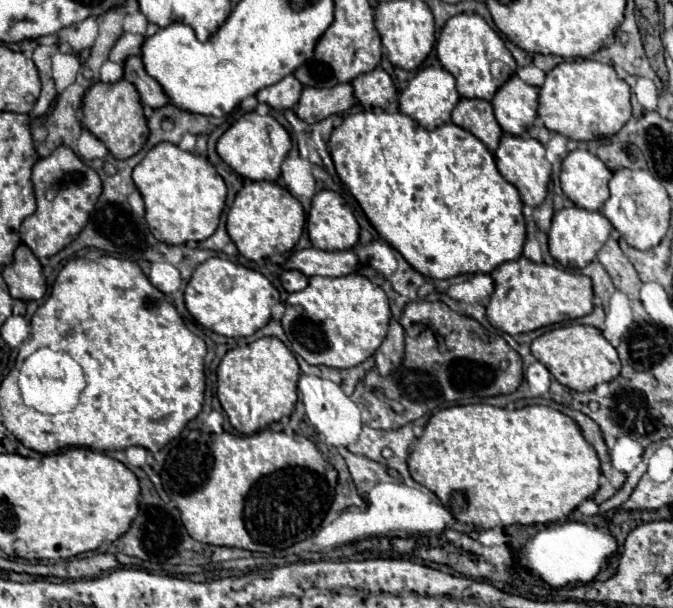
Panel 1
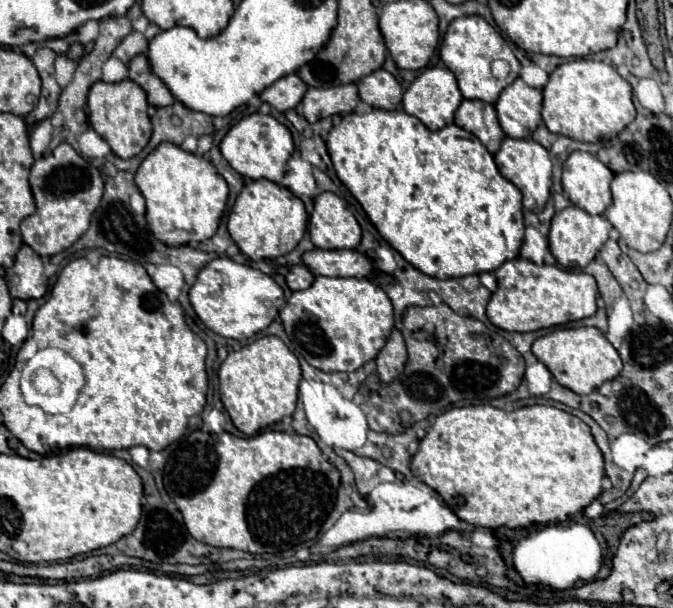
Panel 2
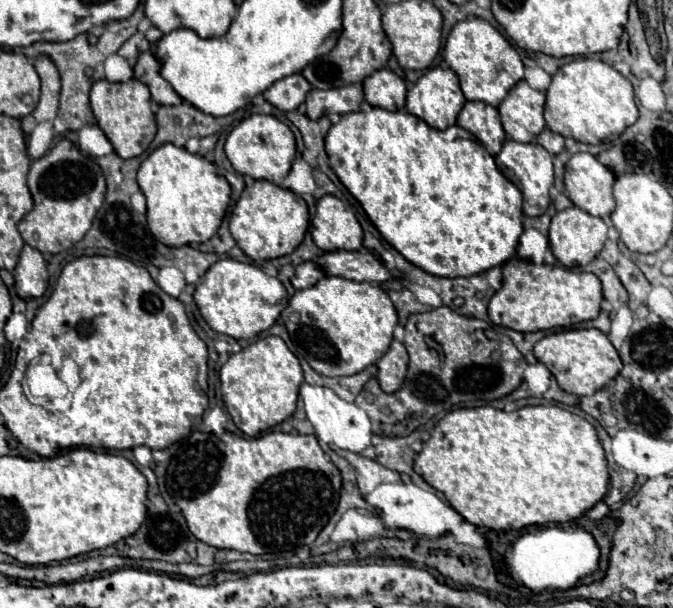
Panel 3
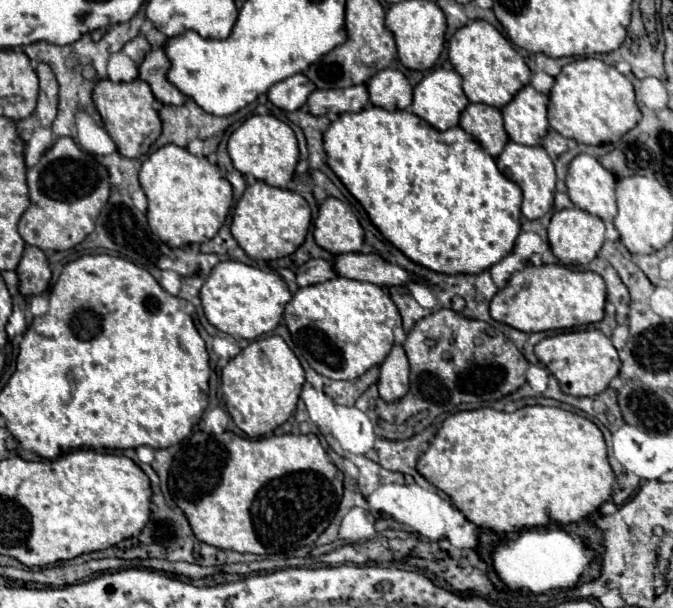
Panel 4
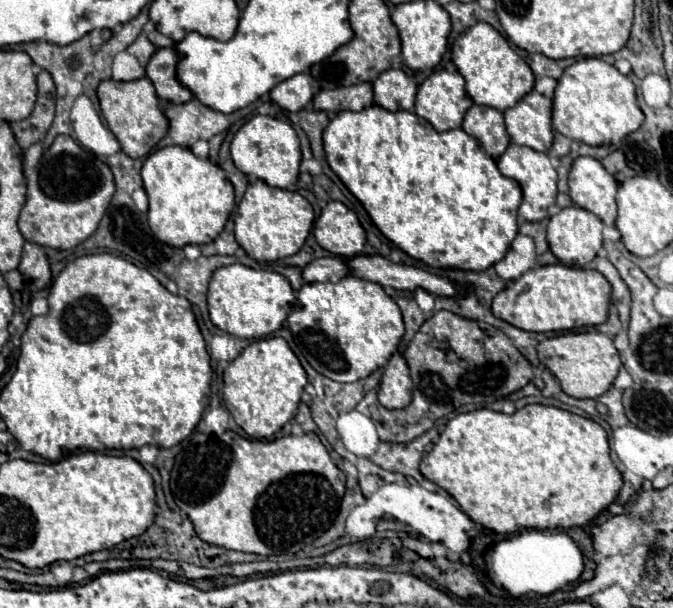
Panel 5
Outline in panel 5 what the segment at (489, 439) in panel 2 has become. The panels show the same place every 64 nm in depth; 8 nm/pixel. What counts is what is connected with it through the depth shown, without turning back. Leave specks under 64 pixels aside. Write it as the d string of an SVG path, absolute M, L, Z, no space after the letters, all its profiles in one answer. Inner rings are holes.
M528 404L514 414L480 408L454 416L446 422L430 454L422 458L420 472L424 478L444 488L472 522L498 534L512 534L522 528L546 530L584 526L616 500L622 484L622 476L610 460L604 428L590 418L542 404Z

